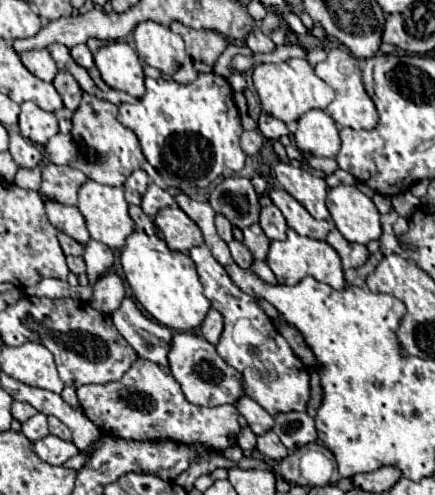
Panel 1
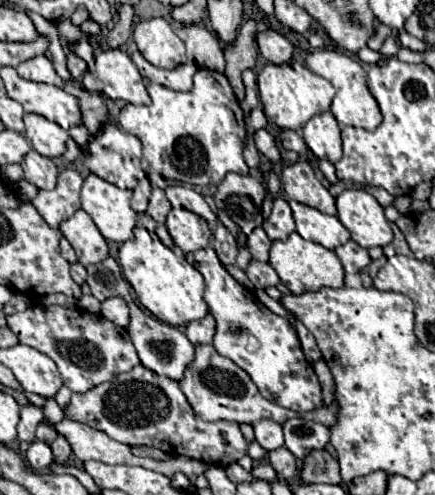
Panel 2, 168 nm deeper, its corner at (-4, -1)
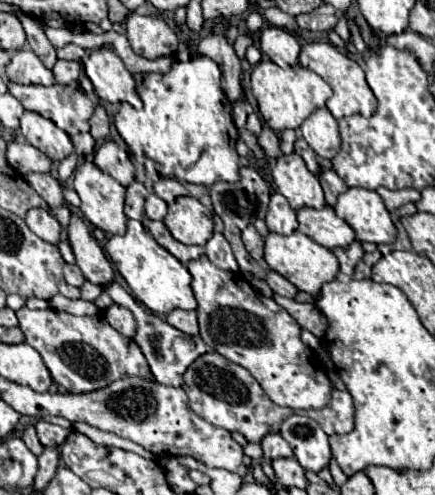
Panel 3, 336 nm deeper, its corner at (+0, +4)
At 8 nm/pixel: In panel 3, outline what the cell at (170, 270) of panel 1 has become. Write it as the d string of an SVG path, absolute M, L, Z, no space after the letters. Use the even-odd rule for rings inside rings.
M127 221L127 233L113 235L105 245L111 261L115 263L117 271L123 275L127 285L133 291L133 297L149 307L157 315L167 315L173 309L197 309L197 301L191 289L191 275L187 267L173 257L167 249L163 249L151 233L141 225L141 221Z

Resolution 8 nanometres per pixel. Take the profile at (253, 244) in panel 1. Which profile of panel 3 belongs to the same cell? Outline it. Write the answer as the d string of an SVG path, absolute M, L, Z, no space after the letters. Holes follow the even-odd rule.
M253 225L245 227L243 243L245 243L245 249L249 251L249 255L255 261L263 261L263 237L257 233L257 229Z

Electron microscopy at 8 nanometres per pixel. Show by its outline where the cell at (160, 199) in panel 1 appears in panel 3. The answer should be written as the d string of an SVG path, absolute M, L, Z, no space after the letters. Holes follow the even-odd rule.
M151 193L151 195L147 197L145 215L147 215L149 219L159 219L159 221L161 221L161 219L167 215L167 203L165 203L161 197L157 197L155 193Z

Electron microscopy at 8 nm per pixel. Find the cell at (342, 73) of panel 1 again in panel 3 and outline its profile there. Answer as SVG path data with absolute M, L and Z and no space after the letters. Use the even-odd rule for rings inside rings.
M317 41L317 43L307 43L307 45L303 45L303 49L301 49L301 53L299 53L299 61L301 61L303 67L315 71L317 75L321 75L321 77L331 85L333 95L331 95L331 99L327 101L327 109L331 111L331 115L333 115L335 119L341 119L341 117L345 117L345 115L355 115L355 113L359 113L359 115L363 115L363 117L369 117L369 115L375 113L375 109L377 109L377 99L375 99L371 87L369 87L367 81L365 81L365 73L363 73L363 69L361 69L353 59L349 59L345 53L341 53L339 49L335 49L335 47L329 45L329 43L319 43L319 41Z

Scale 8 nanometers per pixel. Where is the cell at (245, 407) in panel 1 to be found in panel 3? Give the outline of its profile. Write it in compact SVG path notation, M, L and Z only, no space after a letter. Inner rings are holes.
M279 433L265 435L265 439L261 441L261 449L263 449L265 461L273 461L277 457L291 457L293 455L291 447L285 443L285 439Z

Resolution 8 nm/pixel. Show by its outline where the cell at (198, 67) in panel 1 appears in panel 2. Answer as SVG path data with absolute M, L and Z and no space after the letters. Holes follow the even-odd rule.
M129 50L129 56L131 56L131 60L135 62L135 66L139 68L139 72L141 72L143 78L149 78L151 82L159 82L159 84L163 84L163 86L167 86L167 88L171 88L171 90L181 90L181 92L193 88L193 72L201 69L201 66L195 64L195 62L181 64L181 66L177 66L177 68L173 68L173 70L157 68L157 66L149 64L149 62L141 56L139 50Z

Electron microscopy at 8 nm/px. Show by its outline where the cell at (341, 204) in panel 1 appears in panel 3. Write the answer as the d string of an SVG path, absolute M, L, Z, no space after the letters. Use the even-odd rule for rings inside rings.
M351 187L339 195L335 213L349 223L357 241L369 243L393 243L397 229L385 209L381 197L375 191Z

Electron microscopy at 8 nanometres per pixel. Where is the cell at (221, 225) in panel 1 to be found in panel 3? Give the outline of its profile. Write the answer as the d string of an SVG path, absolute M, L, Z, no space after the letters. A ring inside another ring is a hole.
M215 231L213 237L207 241L205 249L207 249L207 257L209 257L209 261L213 265L217 265L217 267L221 267L225 271L233 271L233 273L239 271L239 265L235 261L235 255L231 251L231 245L223 237L223 233L217 233Z

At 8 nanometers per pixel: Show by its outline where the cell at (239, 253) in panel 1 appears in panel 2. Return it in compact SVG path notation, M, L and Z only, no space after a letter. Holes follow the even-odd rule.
M251 260L249 268L247 268L247 276L255 288L269 288L269 286L279 284L277 272L269 264L261 264L257 260Z

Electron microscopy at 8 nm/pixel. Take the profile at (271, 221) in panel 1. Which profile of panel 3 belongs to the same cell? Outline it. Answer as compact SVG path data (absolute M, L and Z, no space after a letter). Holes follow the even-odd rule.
M277 191L271 195L271 203L269 203L265 221L267 221L269 231L279 233L279 235L291 235L297 229L295 211L291 209L289 201Z

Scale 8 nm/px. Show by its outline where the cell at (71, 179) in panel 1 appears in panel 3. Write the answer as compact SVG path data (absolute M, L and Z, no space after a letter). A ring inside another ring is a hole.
M33 207L33 211L27 211L25 223L29 225L29 229L39 235L41 239L57 245L59 241L59 231L61 231L61 223L57 221L55 215L51 215L49 209L43 207Z

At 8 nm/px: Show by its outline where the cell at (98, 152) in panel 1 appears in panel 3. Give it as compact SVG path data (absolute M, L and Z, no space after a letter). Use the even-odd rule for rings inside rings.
M105 141L103 145L97 147L93 163L113 179L117 179L121 185L129 185L135 179L135 167L129 161L127 149L121 147L115 141Z

